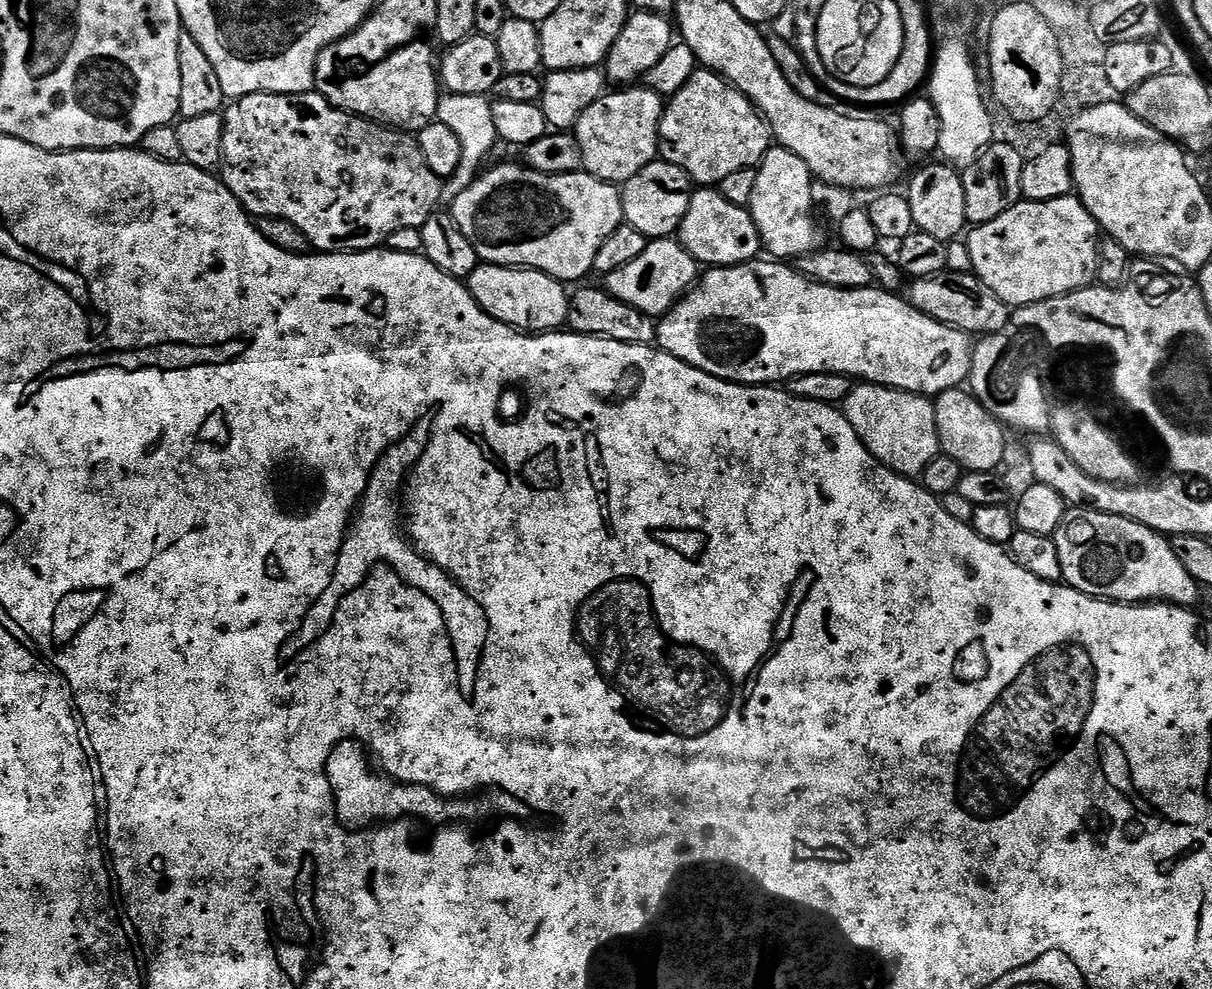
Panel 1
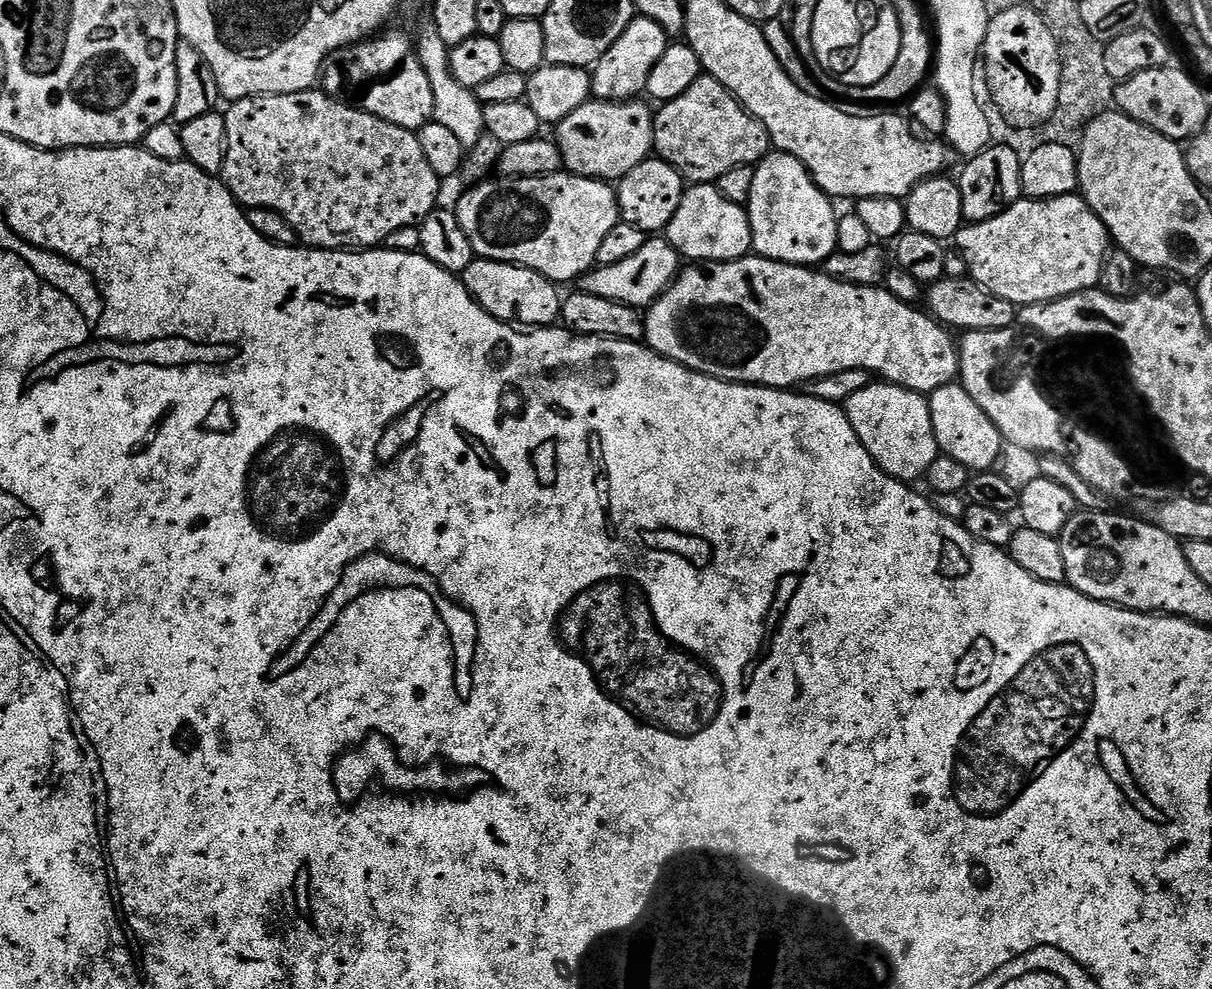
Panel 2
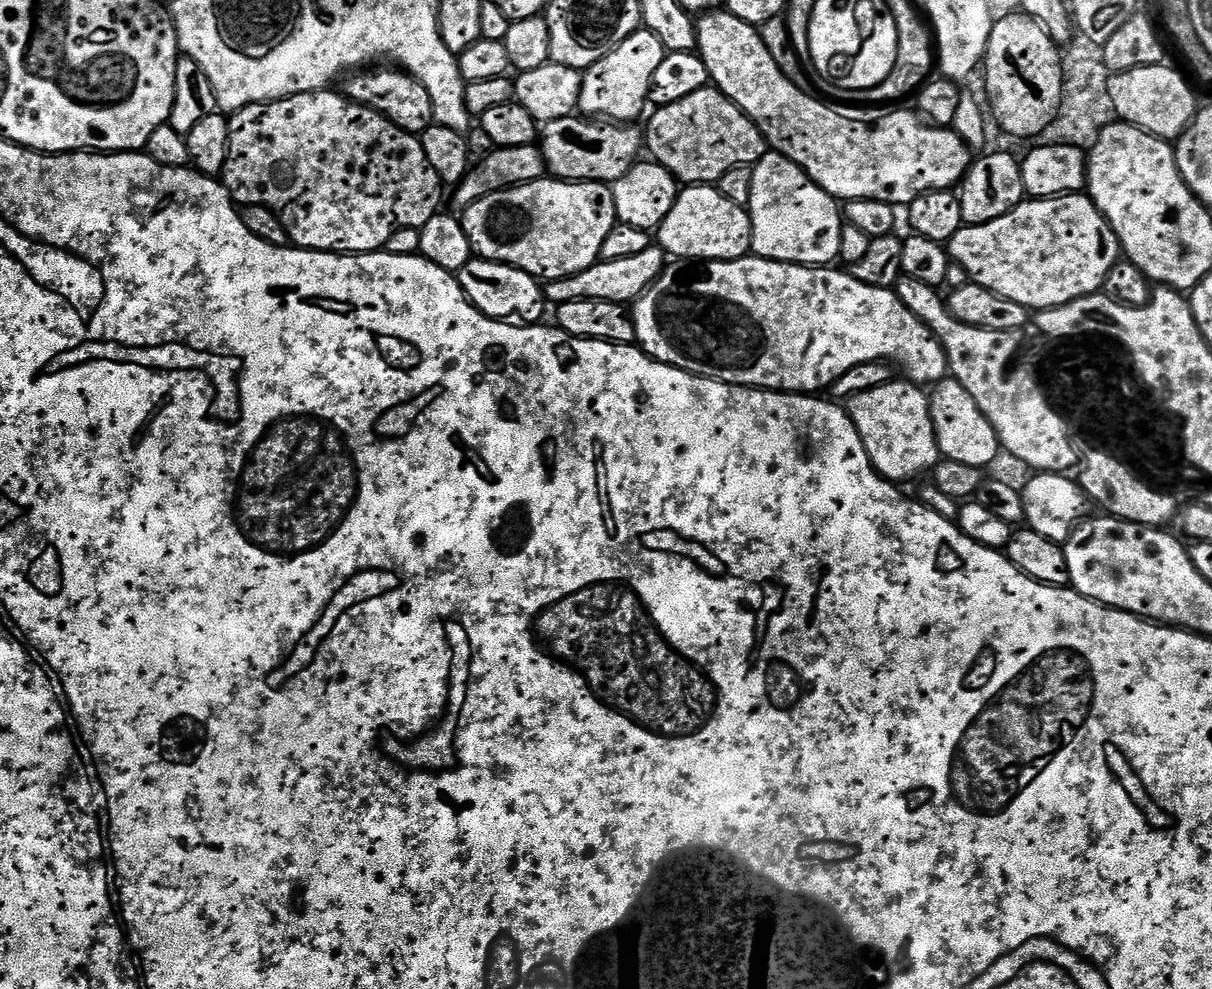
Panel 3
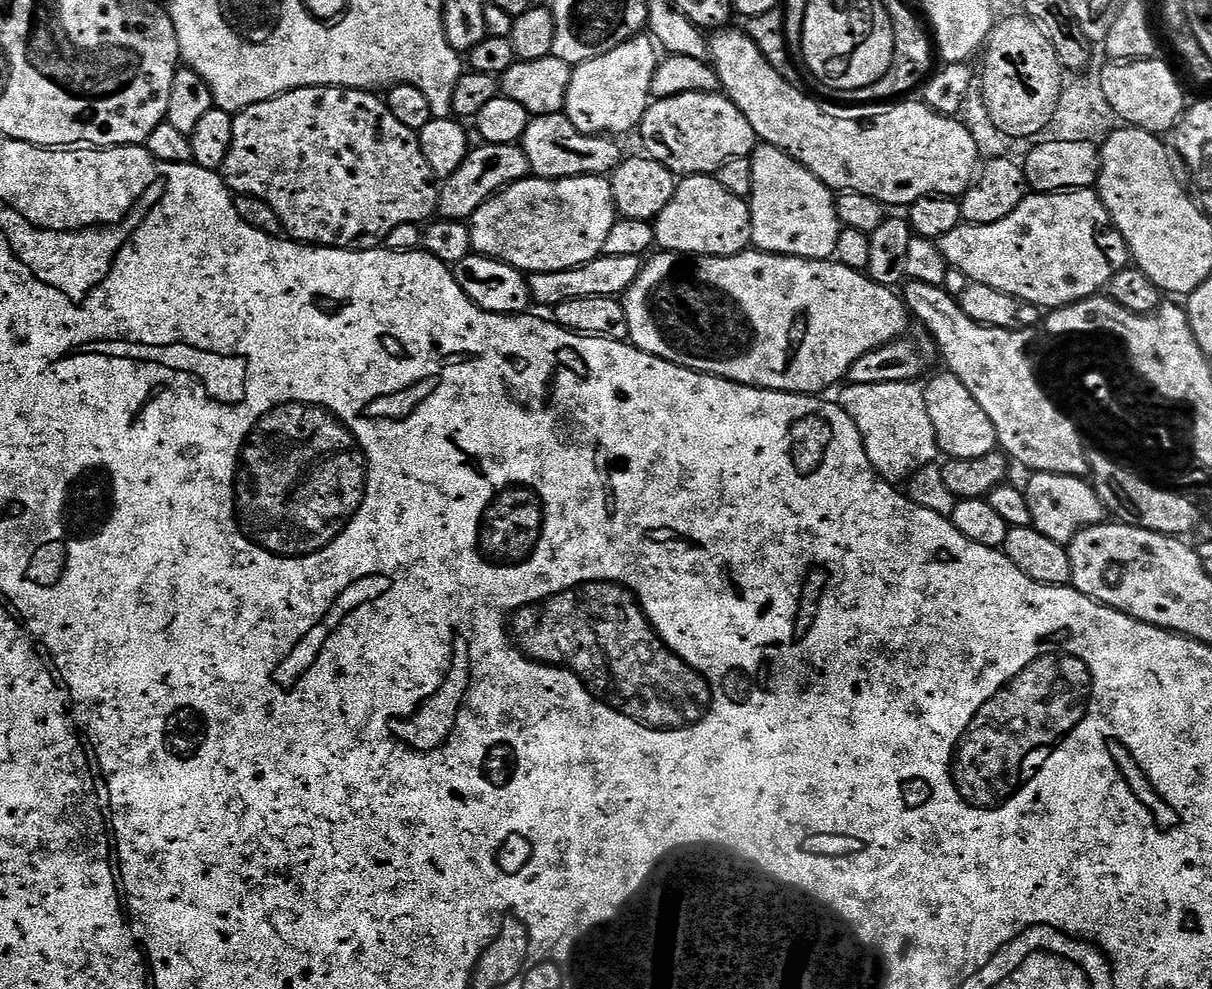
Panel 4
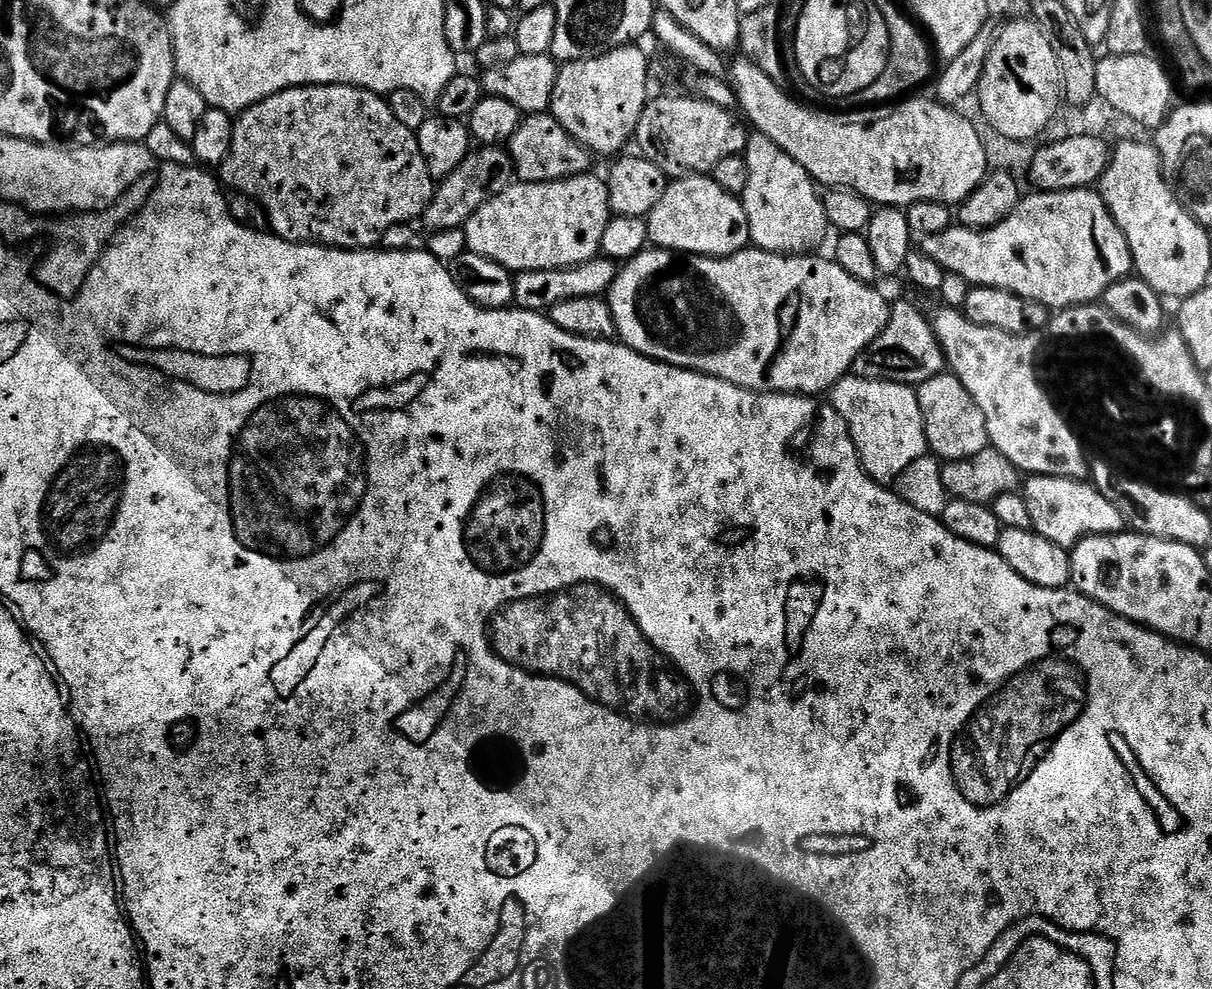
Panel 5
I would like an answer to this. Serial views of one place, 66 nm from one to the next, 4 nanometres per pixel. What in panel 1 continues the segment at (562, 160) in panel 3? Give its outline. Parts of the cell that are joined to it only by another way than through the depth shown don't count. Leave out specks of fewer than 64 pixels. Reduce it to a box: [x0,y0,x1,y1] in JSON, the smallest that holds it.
[574,86,666,186]

